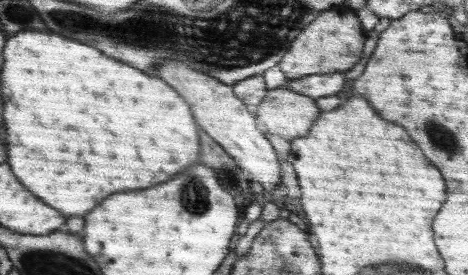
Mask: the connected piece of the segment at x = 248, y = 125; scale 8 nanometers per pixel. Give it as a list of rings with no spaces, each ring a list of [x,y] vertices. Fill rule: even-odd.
[[[166,62],[154,74],[158,78],[164,78],[164,82],[172,82],[172,86],[176,86],[176,90],[180,90],[180,94],[184,94],[184,98],[192,102],[192,110],[196,110],[196,122],[200,122],[203,133],[224,149],[236,165],[249,172],[252,181],[258,182],[269,193],[274,190],[274,186],[280,184],[282,174],[278,154],[266,140],[266,136],[256,128],[256,120],[246,110],[243,99],[232,94],[232,85],[220,82],[208,74],[190,70],[180,62]]]

